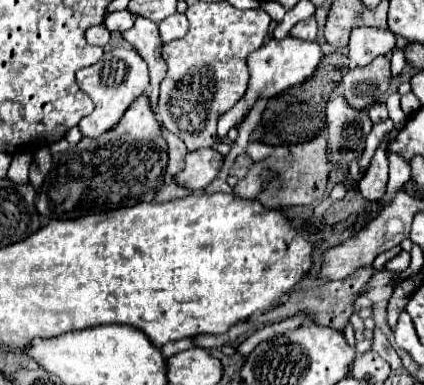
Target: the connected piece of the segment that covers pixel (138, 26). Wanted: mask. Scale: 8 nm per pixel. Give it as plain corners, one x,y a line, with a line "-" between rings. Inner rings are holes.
137,16
135,24
123,32
123,38
141,54
141,58
149,64
149,74
151,74
151,86
147,90
151,98
153,110
157,108
157,98
159,98
159,84
163,82
167,74
167,64
161,56
163,42
159,38
159,28
157,22

